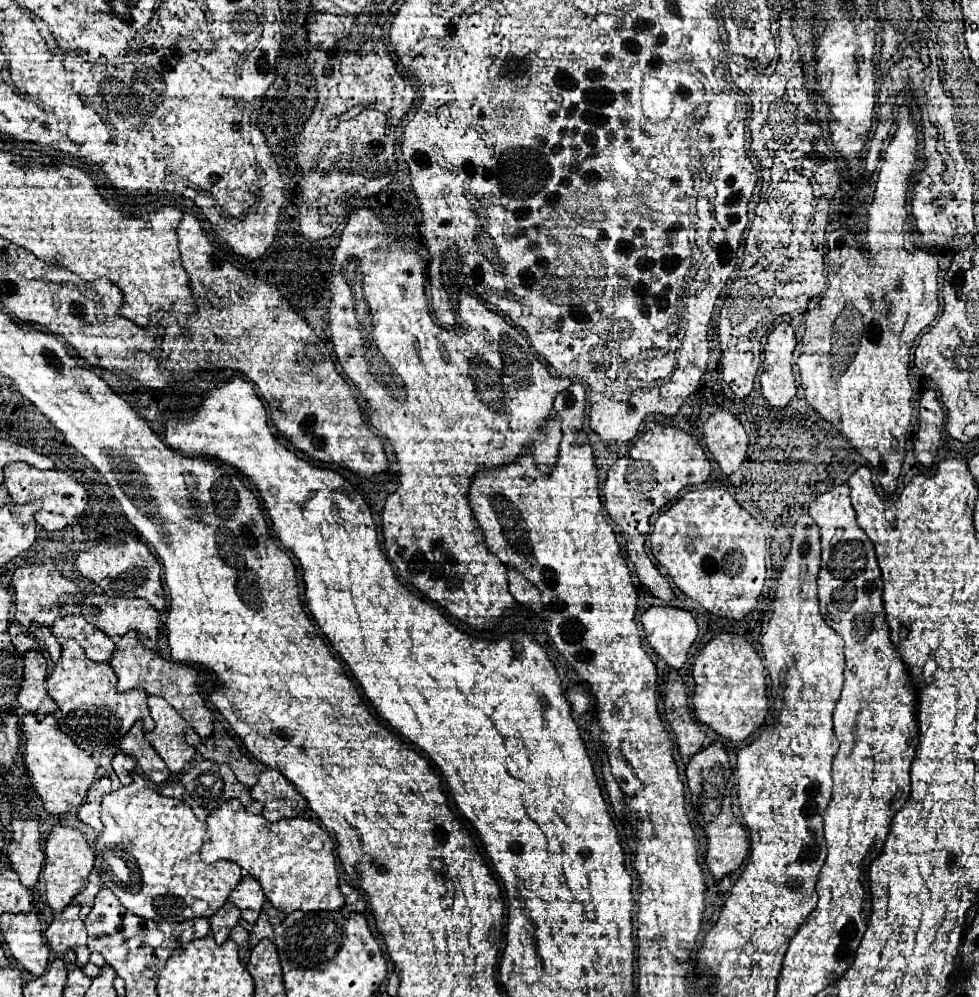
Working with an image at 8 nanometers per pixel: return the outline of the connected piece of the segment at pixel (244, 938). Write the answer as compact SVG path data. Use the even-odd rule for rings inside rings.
M240 925L232 929L230 939L235 941L240 948L250 948L250 946L248 946L249 932Z

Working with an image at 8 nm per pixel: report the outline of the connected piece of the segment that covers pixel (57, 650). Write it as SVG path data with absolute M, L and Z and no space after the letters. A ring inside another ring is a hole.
M51 635L46 639L45 646L51 660L56 664L62 655L62 648L58 643L57 638L54 635Z

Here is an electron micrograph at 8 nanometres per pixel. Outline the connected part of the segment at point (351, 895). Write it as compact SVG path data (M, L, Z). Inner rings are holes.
M344 882L344 884L340 884L340 890L346 898L346 908L348 910L352 910L352 912L364 912L366 910L366 896L358 888Z

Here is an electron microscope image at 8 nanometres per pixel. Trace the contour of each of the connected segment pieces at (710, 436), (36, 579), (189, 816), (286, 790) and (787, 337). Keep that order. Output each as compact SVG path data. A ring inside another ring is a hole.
M716 410L704 424L706 448L724 474L732 474L748 456L748 434L730 410Z
M26 564L16 568L16 572L12 574L12 588L14 588L14 602L16 602L16 618L26 629L32 622L50 626L56 618L64 618L80 612L82 592L78 584L66 578L52 564Z
M134 776L132 784L104 796L100 818L104 830L96 840L94 866L104 886L136 916L156 922L182 922L196 916L210 918L242 880L238 864L226 860L206 864L200 860L198 854L206 834L204 824L188 804L158 794L142 776ZM198 900L208 904L200 914L194 912Z
M264 770L258 776L258 782L252 786L250 794L264 806L262 814L270 822L294 818L306 810L306 800L280 770Z
M782 322L770 332L764 348L764 370L760 374L760 384L764 398L776 408L784 408L798 392L792 370L794 346L796 340L792 326Z

